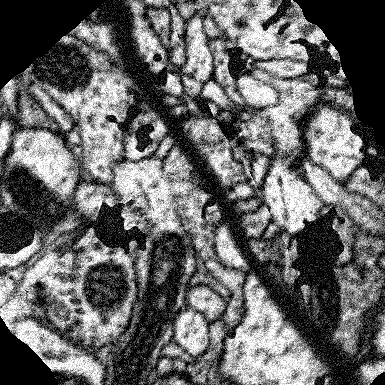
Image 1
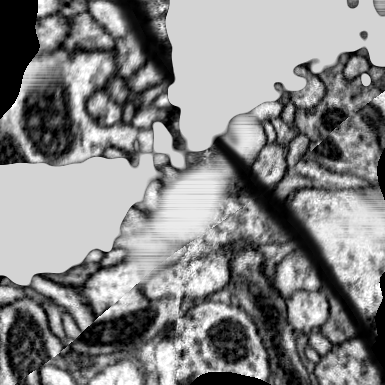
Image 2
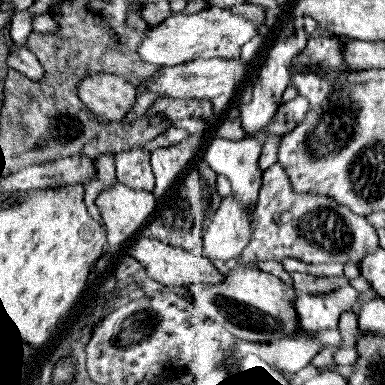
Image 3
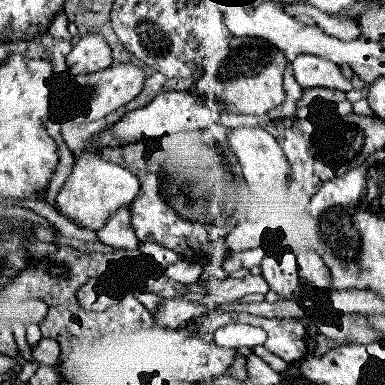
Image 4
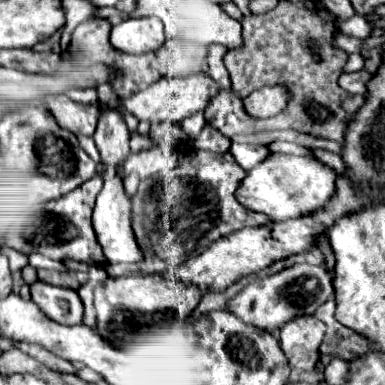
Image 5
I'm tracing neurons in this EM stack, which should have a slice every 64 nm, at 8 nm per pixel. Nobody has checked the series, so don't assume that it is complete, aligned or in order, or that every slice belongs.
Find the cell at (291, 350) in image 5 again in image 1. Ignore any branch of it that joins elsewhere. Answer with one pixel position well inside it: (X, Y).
(190, 331)

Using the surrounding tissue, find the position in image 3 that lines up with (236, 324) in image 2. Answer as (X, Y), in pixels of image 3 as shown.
(135, 312)

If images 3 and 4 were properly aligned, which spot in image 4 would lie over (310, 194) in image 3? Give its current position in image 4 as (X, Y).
(328, 180)

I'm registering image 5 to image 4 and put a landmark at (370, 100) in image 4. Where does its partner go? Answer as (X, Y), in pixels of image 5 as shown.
(6, 267)

